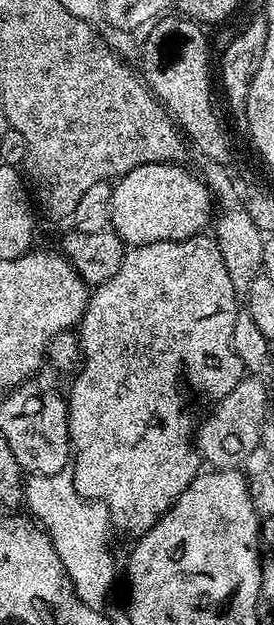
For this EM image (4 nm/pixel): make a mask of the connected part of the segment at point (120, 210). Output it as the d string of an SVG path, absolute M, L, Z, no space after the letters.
M151 163L143 167L135 167L130 173L123 176L113 185L111 195L111 213L109 224L112 232L116 233L126 246L146 245L152 241L182 241L187 237L198 236L201 229L209 221L209 212L214 212L215 201L208 186L196 172L188 173L177 163L164 165Z

